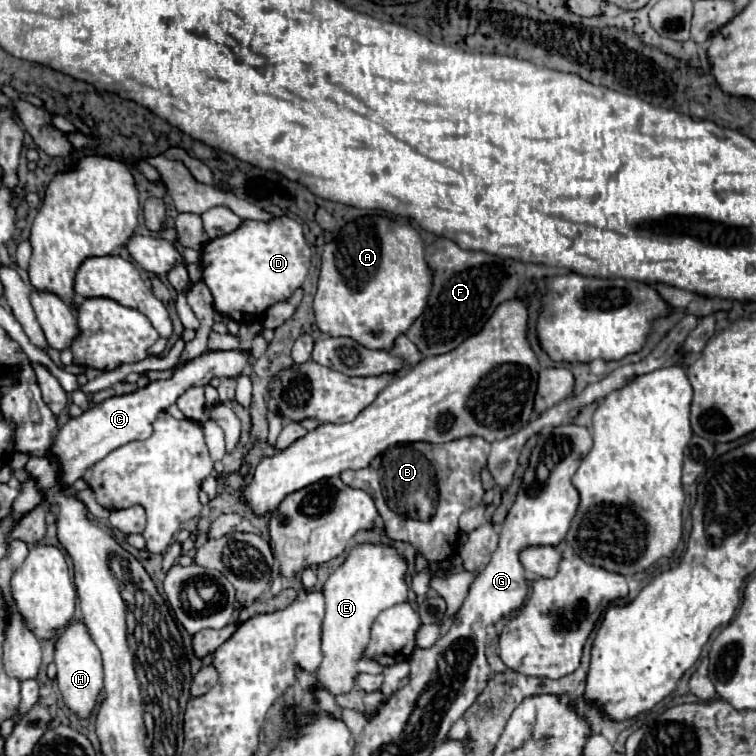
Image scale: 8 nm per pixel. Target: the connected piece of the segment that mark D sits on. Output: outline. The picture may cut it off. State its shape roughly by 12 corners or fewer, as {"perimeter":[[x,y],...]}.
{"perimeter":[[289,216],[245,220],[201,254],[215,310],[249,324],[301,288]]}

